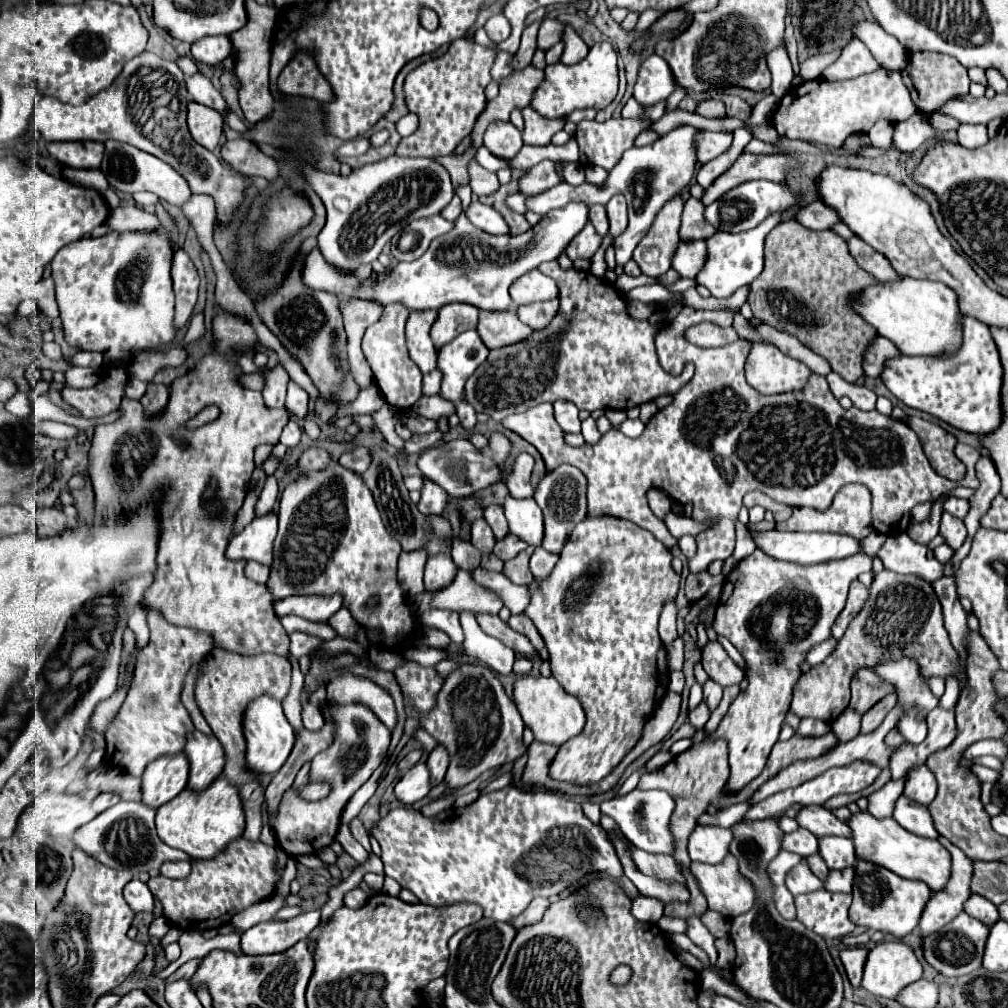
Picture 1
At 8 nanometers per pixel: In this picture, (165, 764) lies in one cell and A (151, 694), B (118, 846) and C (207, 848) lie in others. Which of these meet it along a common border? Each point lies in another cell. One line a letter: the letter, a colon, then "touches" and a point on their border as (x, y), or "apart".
A: touches (157, 758)
B: touches (148, 805)
C: touches (171, 798)

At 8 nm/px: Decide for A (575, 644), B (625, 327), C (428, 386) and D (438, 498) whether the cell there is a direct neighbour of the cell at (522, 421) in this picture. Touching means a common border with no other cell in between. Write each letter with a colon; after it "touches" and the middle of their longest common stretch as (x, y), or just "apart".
A: touches (620, 518)
B: touches (657, 357)
C: apart
D: apart

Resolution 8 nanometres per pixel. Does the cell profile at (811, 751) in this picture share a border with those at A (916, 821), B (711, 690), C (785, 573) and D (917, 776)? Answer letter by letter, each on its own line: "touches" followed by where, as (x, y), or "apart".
A: apart
B: apart
C: touches (762, 769)
D: apart

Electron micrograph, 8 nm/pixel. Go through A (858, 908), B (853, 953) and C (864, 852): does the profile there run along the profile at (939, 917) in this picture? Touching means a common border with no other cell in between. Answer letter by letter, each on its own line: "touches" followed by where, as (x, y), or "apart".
A: touches (923, 908)
B: apart
C: touches (950, 865)

